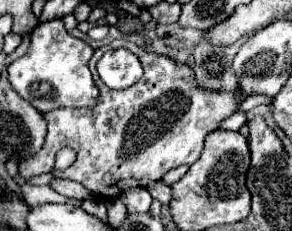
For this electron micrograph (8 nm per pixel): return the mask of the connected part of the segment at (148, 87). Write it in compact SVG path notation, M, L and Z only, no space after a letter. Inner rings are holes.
M117 39L111 41L99 49L95 49L95 55L91 57L91 73L93 79L101 91L101 101L97 103L97 107L93 109L55 109L53 113L45 113L47 119L47 139L45 145L41 149L41 153L37 153L35 157L29 157L25 161L19 163L19 175L23 179L31 179L37 177L41 173L51 173L59 179L69 179L75 183L81 183L83 187L87 187L91 193L95 193L95 197L107 199L107 197L119 197L121 191L129 189L129 187L145 187L153 181L159 181L169 169L179 167L179 165L193 165L203 151L203 143L205 137L219 127L219 123L223 119L227 119L235 109L237 103L241 103L245 99L245 95L241 91L235 93L209 93L197 87L195 79L193 79L193 71L187 65L175 63L173 59L165 57L165 55L155 55L155 53L147 53L141 47L137 47L135 43ZM113 49L129 49L131 53L135 53L143 65L143 79L139 79L135 85L127 87L127 89L109 89L99 73L97 73L97 61ZM63 147L71 147L77 153L77 159L71 167L67 167L65 171L55 171L53 163L55 163L55 153Z

